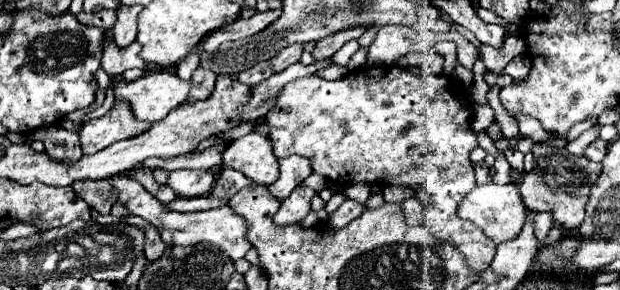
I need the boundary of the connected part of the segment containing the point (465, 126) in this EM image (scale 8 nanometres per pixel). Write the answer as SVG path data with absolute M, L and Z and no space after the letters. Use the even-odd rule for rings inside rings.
M390 65L354 71L338 81L328 81L322 77L296 79L282 89L276 107L266 115L266 123L270 125L270 141L278 159L294 153L304 155L312 161L314 173L344 185L364 181L410 187L415 195L401 203L408 225L424 227L432 237L436 237L436 249L440 245L452 245L452 249L458 249L464 255L472 271L482 273L494 259L496 243L490 241L474 224L460 219L456 213L456 205L476 185L470 151L478 147L478 141L470 127L470 117L470 95L462 85L458 85L456 79L446 75L416 77L402 67Z

